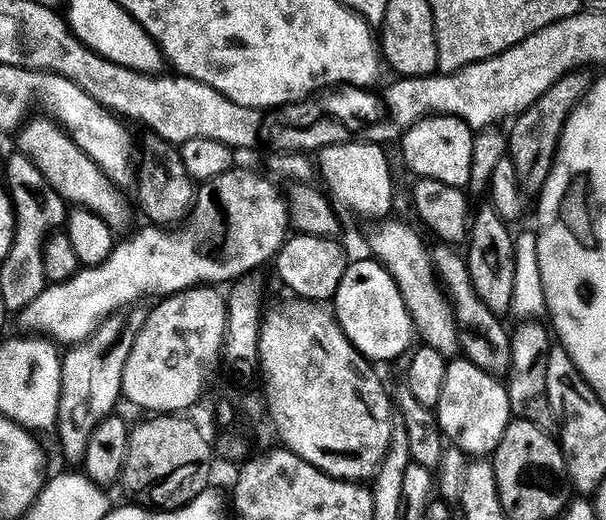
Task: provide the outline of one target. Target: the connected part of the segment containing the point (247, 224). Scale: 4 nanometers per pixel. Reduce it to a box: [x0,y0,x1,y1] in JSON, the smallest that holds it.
[17,167,291,347]

